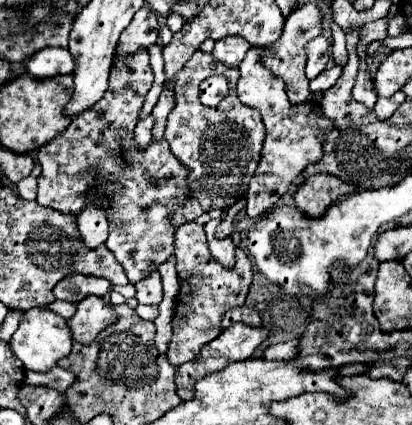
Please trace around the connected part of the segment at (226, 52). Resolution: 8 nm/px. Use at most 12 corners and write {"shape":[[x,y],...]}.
{"shape":[[240,35],[214,43],[212,55],[228,67],[238,67],[250,49]]}

